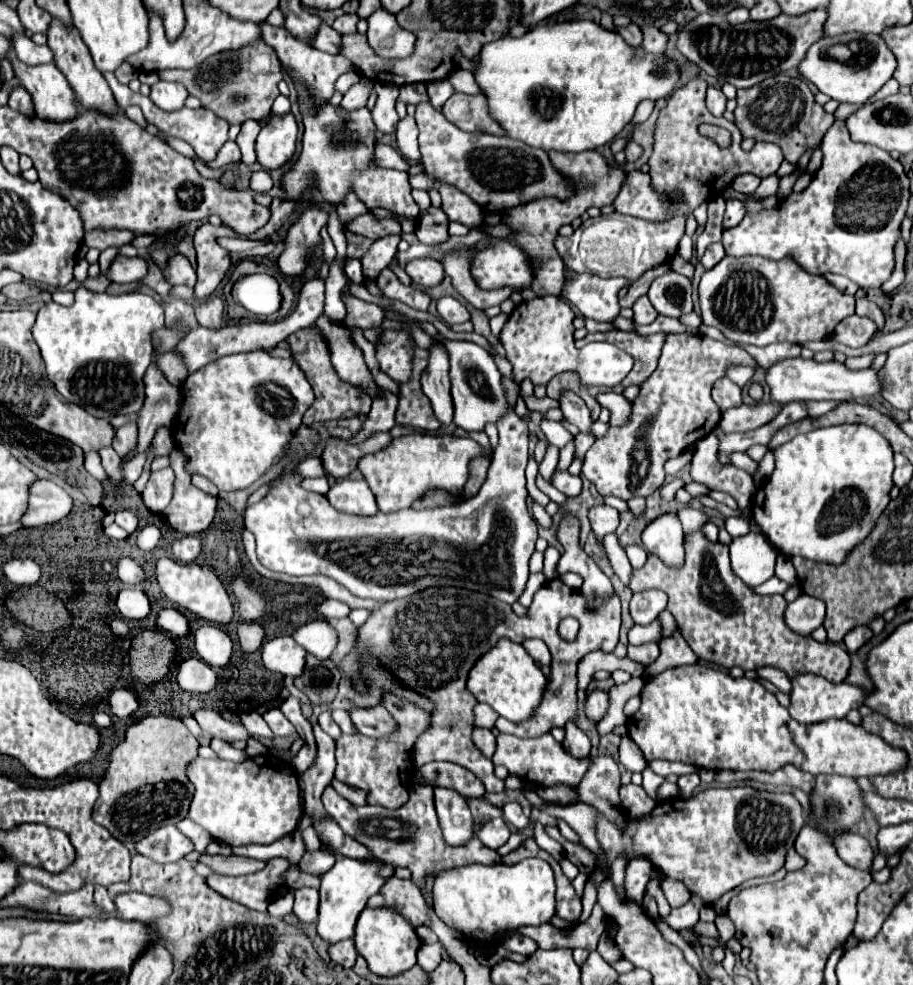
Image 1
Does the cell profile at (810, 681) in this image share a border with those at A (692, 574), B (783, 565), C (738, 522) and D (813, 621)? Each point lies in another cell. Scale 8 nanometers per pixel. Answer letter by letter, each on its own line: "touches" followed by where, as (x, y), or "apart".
A: touches (818, 675)
B: apart
C: apart
D: apart

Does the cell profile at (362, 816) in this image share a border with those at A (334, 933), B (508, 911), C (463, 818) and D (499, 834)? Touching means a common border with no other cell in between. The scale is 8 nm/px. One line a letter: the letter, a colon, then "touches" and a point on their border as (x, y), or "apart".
A: touches (383, 861)
B: touches (466, 864)
C: touches (440, 825)
D: touches (484, 843)

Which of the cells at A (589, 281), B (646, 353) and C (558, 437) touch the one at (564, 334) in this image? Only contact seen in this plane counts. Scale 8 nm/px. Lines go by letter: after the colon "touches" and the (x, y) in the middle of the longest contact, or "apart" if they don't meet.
A: touches (569, 303)
B: touches (628, 355)
C: apart

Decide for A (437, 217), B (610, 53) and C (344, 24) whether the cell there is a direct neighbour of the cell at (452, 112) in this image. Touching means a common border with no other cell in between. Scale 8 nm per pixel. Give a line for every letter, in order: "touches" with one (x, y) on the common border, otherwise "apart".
A: apart
B: touches (492, 116)
C: apart

